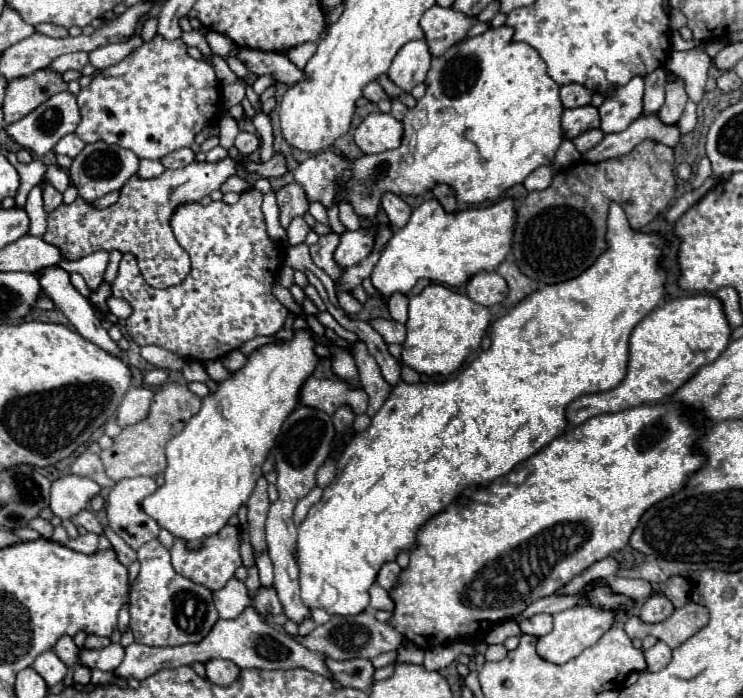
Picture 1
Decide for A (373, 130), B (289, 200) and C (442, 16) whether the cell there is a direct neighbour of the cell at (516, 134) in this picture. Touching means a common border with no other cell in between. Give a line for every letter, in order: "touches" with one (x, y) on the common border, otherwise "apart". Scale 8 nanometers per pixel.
A: touches (395, 147)
B: touches (304, 190)
C: touches (448, 48)

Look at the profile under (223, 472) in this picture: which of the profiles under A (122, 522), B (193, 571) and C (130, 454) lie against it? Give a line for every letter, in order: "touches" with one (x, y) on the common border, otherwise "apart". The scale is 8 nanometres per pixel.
A: touches (147, 497)
B: touches (202, 540)
C: touches (173, 437)

